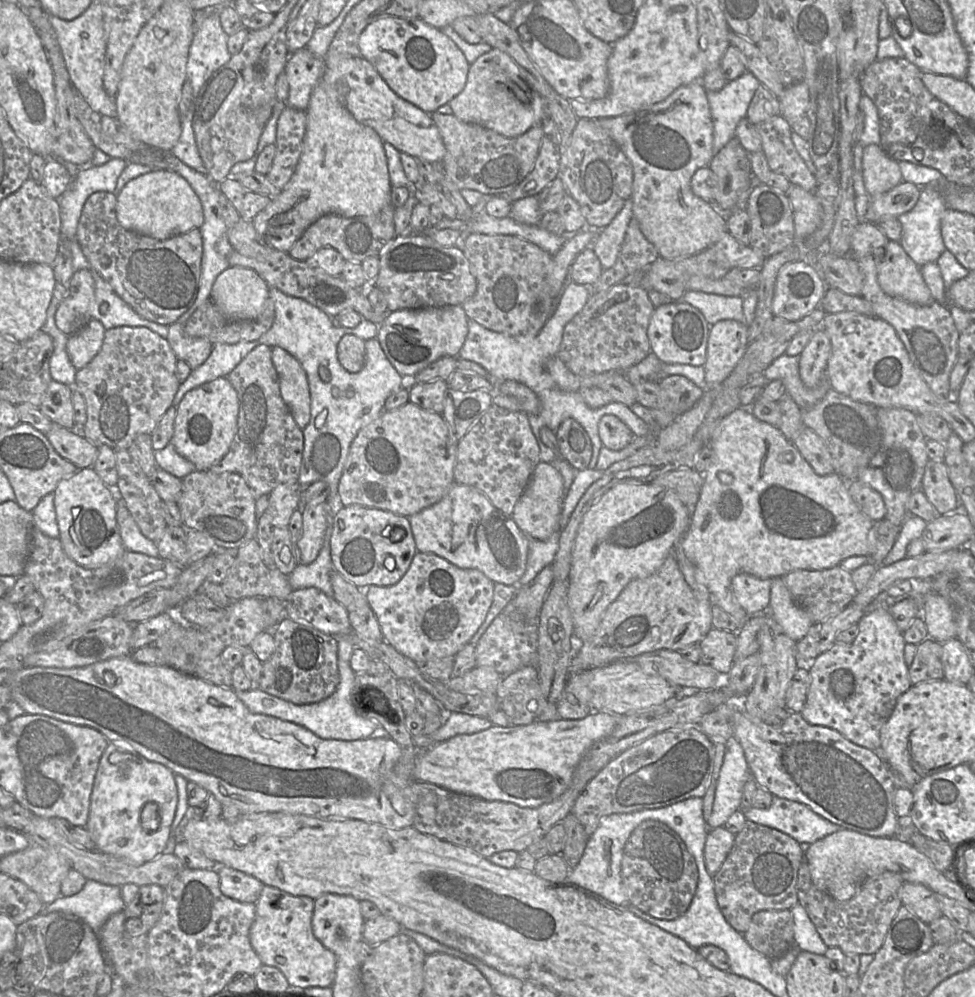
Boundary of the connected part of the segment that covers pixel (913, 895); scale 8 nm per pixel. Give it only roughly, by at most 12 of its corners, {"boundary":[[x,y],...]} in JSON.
{"boundary":[[905,882],[902,905],[926,924],[942,916],[934,892]]}

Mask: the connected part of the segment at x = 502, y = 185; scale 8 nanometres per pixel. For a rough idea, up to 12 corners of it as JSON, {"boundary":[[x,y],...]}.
{"boundary":[[453,114],[431,117],[458,191],[506,194],[532,170],[541,124],[505,137]]}

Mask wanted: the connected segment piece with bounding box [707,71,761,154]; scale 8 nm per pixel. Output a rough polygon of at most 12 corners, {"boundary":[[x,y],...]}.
{"boundary":[[749,71],[707,91],[713,153],[735,136],[760,81]]}

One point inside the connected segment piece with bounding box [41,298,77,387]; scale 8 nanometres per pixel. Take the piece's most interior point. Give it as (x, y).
(61, 369)

